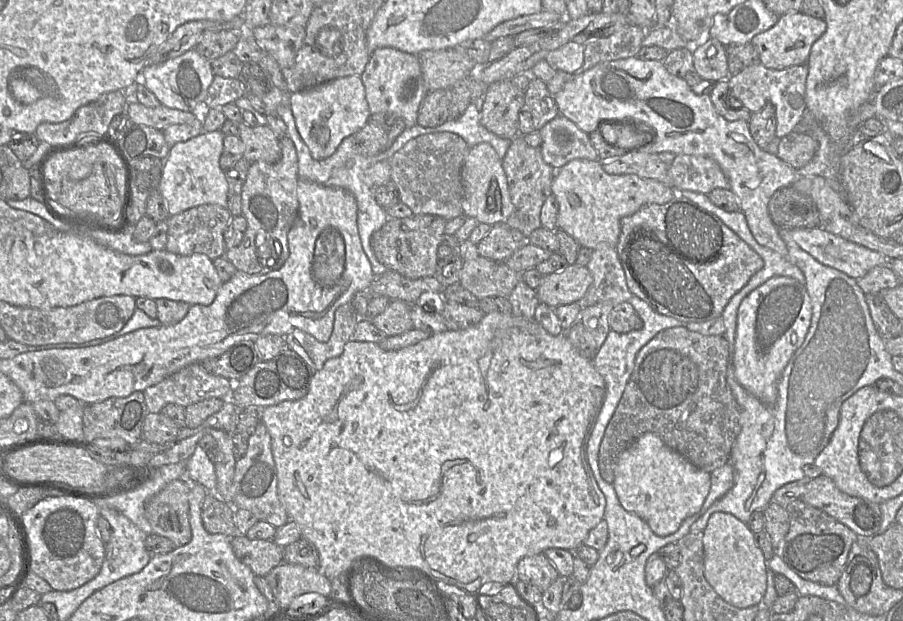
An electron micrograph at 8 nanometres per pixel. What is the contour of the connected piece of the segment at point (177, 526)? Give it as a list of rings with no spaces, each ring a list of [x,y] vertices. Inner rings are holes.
[[[188,478],[170,482],[145,502],[144,515],[152,534],[170,539],[176,547],[188,544],[192,532],[189,523]]]

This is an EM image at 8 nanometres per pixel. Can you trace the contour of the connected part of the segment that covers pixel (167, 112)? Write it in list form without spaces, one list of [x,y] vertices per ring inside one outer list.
[[[138,101],[130,102],[126,114],[134,124],[146,125],[158,130],[164,130],[174,124],[187,124],[197,118],[198,112],[186,112],[164,105],[147,107]]]

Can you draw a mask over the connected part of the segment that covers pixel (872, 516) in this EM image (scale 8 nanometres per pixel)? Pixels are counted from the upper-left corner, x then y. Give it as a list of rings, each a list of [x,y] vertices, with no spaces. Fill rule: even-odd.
[[[825,475],[806,479],[801,499],[844,524],[861,539],[870,539],[878,533],[880,504],[843,493]]]

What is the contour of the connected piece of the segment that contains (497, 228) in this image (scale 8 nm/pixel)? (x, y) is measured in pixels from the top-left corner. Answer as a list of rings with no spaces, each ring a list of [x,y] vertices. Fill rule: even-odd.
[[[505,224],[492,225],[489,232],[476,244],[479,256],[504,262],[527,242],[524,234]]]

